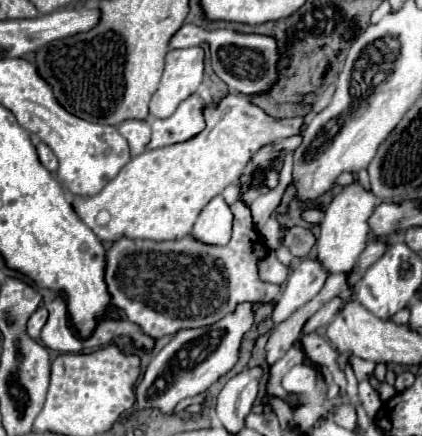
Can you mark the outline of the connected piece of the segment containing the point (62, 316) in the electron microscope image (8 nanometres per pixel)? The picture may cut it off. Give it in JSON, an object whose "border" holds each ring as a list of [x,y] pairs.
{"border":[[[57,295],[47,303],[47,309],[49,309],[49,321],[41,331],[41,343],[59,353],[79,353],[83,349],[83,343],[69,321],[65,299]]]}

